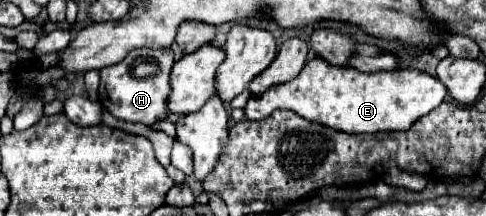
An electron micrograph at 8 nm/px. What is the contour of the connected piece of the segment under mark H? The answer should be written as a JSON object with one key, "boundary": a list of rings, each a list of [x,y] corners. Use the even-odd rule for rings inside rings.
{"boundary":[[[132,50],[128,58],[114,66],[106,66],[100,70],[100,104],[118,120],[124,122],[140,122],[144,126],[152,126],[156,122],[168,120],[168,100],[170,100],[170,72],[172,72],[174,56],[172,50]]]}

